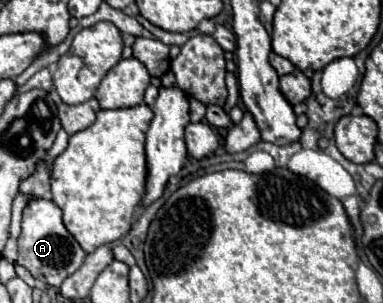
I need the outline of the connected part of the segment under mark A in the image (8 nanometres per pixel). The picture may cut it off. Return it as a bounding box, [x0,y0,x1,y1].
[17,199,85,287]

